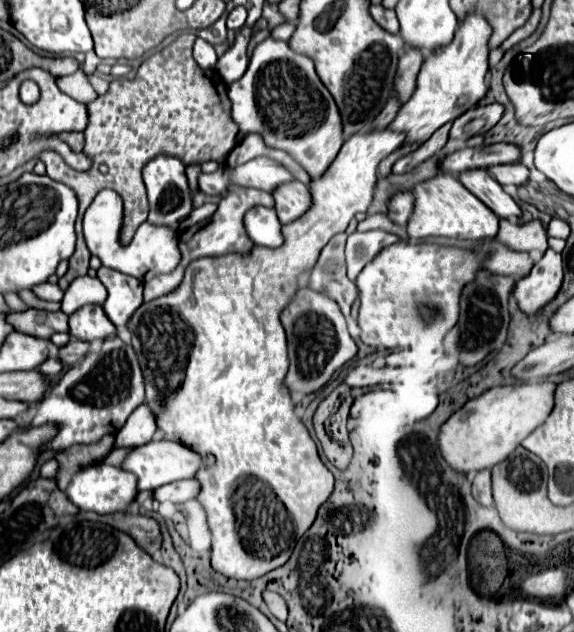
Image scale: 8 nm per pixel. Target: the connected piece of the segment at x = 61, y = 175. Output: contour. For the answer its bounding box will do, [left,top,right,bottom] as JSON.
[38,33,238,289]

